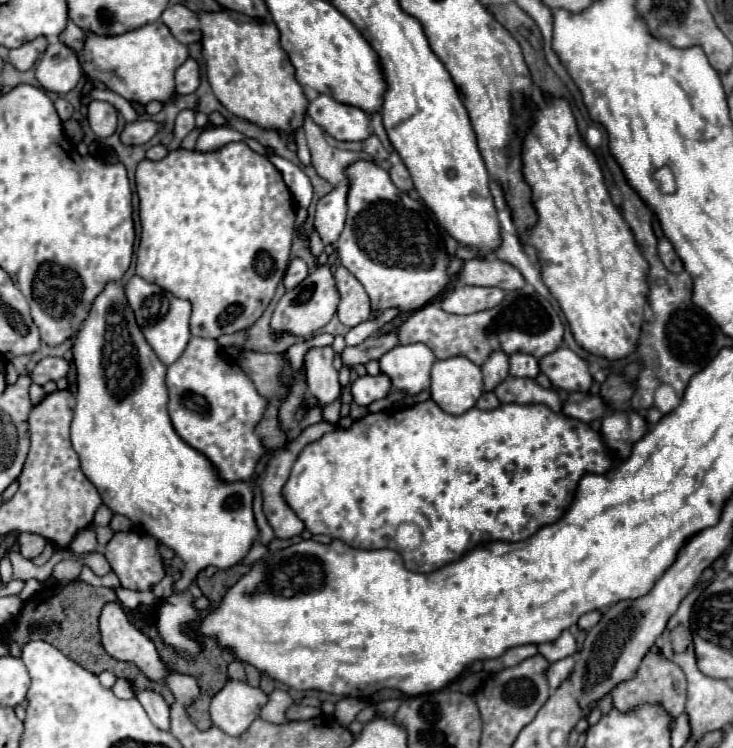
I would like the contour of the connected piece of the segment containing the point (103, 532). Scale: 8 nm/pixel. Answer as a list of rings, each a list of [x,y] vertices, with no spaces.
[[[90,523],[88,529],[92,529],[96,533],[96,539],[98,539],[98,549],[102,549],[114,535],[114,531],[110,527],[102,527],[102,525],[96,525],[96,523]]]

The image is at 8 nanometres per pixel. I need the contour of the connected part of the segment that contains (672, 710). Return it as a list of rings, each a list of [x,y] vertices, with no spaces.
[[[660,653],[656,655],[646,655],[640,669],[636,671],[634,679],[630,681],[624,681],[620,683],[614,691],[612,691],[612,701],[614,701],[614,707],[622,713],[628,713],[628,711],[634,711],[636,707],[640,705],[646,705],[646,703],[656,703],[660,705],[666,715],[670,717],[670,729],[674,729],[676,725],[676,717],[684,711],[684,703],[686,703],[686,677],[684,677],[684,671],[668,661],[666,657],[662,657]]]

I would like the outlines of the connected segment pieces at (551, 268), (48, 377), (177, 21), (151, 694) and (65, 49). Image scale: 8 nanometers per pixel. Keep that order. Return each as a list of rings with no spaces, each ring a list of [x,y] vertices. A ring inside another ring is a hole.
[[[552,99],[550,103],[546,103],[546,107],[538,107],[536,105],[532,117],[534,117],[534,125],[528,131],[528,135],[524,139],[524,147],[522,147],[522,161],[524,161],[524,169],[522,171],[524,171],[526,183],[532,187],[532,203],[536,207],[536,211],[538,211],[538,223],[526,233],[524,239],[526,239],[528,245],[532,245],[538,251],[538,259],[540,259],[540,265],[542,265],[542,279],[544,279],[546,287],[550,289],[552,297],[558,301],[558,305],[560,305],[560,309],[562,309],[562,313],[564,313],[564,317],[566,317],[566,321],[570,325],[570,331],[572,331],[576,343],[584,351],[588,351],[592,355],[600,355],[600,357],[604,357],[608,361],[624,359],[624,357],[634,353],[634,349],[638,345],[640,331],[642,331],[642,323],[644,323],[644,305],[648,301],[648,261],[640,253],[640,249],[638,249],[638,245],[634,241],[634,235],[632,235],[628,223],[624,221],[622,213],[618,211],[618,207],[610,199],[610,193],[608,193],[608,189],[604,185],[604,177],[602,177],[602,171],[600,171],[600,165],[598,165],[598,159],[590,151],[590,147],[582,141],[568,101]]]
[[[46,357],[42,359],[34,371],[30,373],[32,381],[38,383],[38,385],[44,385],[48,381],[58,381],[62,377],[66,377],[68,373],[68,361],[66,359],[60,359],[60,357]]]
[[[174,5],[174,7],[168,7],[164,13],[162,13],[162,21],[164,25],[168,25],[168,29],[172,31],[172,35],[182,41],[182,43],[198,43],[202,39],[202,33],[200,33],[200,25],[198,25],[198,17],[194,11],[190,11],[188,7],[184,5]]]
[[[142,689],[142,691],[136,693],[136,699],[140,701],[140,705],[148,713],[150,721],[158,729],[166,731],[170,727],[170,707],[168,707],[168,703],[164,701],[164,697],[160,693],[156,693],[154,689]]]
[[[60,39],[50,41],[36,67],[36,79],[46,91],[66,95],[82,79],[82,65],[78,55]]]

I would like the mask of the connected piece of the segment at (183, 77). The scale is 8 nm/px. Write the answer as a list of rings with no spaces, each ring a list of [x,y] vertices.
[[[188,59],[176,71],[176,93],[188,95],[194,93],[200,85],[200,65],[194,59]]]

